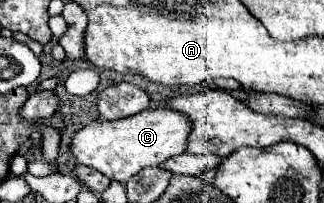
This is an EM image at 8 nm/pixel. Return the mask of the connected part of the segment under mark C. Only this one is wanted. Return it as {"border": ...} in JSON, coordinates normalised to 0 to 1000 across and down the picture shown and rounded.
{"border":[[[525,527],[451,537],[364,596],[284,596],[222,685],[222,764],[241,803],[272,813],[327,872],[389,901],[444,823],[494,823],[525,773],[574,754],[586,675],[586,586]]]}

